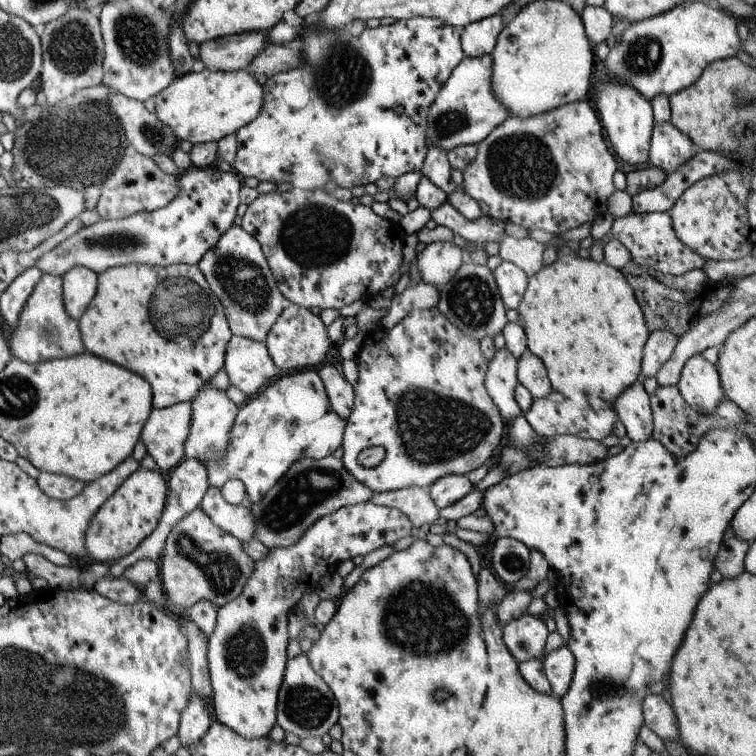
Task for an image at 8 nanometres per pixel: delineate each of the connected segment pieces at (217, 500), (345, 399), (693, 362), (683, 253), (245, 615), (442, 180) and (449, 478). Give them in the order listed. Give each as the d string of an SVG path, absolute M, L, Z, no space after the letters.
M208 486L199 506L213 524L231 533L241 543L255 539L254 518L247 503L232 505L221 496L218 488Z
M322 364L317 372L327 393L331 410L334 410L337 416L345 420L353 406L354 392L352 386L333 365Z
M700 354L690 356L685 361L675 385L681 398L698 413L716 409L724 398L715 365Z
M668 211L637 214L629 212L624 217L617 217L609 230L612 239L621 241L621 244L629 251L632 262L643 267L658 270L662 274L679 276L694 268L700 268L705 264L705 259L690 248L687 248L674 233L671 217Z
M366 503L338 508L331 514L316 520L290 547L268 549L266 557L254 562L251 576L237 598L216 610L214 630L207 638L206 659L210 678L210 711L212 717L228 726L244 739L267 737L276 722L277 693L286 666L285 647L288 640L289 612L296 608L299 598L307 588L313 588L315 581L336 570L343 560L354 556L365 556L381 546L389 546L411 532L411 521L396 508Z
M437 145L428 146L420 174L425 175L428 181L437 185L445 194L453 192L456 189L455 183L451 179L450 164L446 157L446 150Z
M446 474L432 482L428 486L428 491L431 500L440 509L457 502L472 488L473 485L469 482L466 475Z

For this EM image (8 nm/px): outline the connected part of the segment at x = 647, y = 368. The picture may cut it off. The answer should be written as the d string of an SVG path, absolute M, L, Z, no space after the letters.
M659 329L651 331L642 348L640 371L637 381L655 376L657 369L671 356L674 344L677 344L675 335L671 331Z

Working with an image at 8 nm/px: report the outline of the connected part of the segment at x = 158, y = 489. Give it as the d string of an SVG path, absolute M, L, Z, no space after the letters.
M139 467L133 471L101 504L90 520L84 536L86 556L105 563L129 554L157 526L165 506L167 489L159 470L147 471Z

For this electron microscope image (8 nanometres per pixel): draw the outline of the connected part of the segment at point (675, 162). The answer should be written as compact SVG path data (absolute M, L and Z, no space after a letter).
M669 121L652 126L648 160L665 174L685 164L695 153L694 144Z

